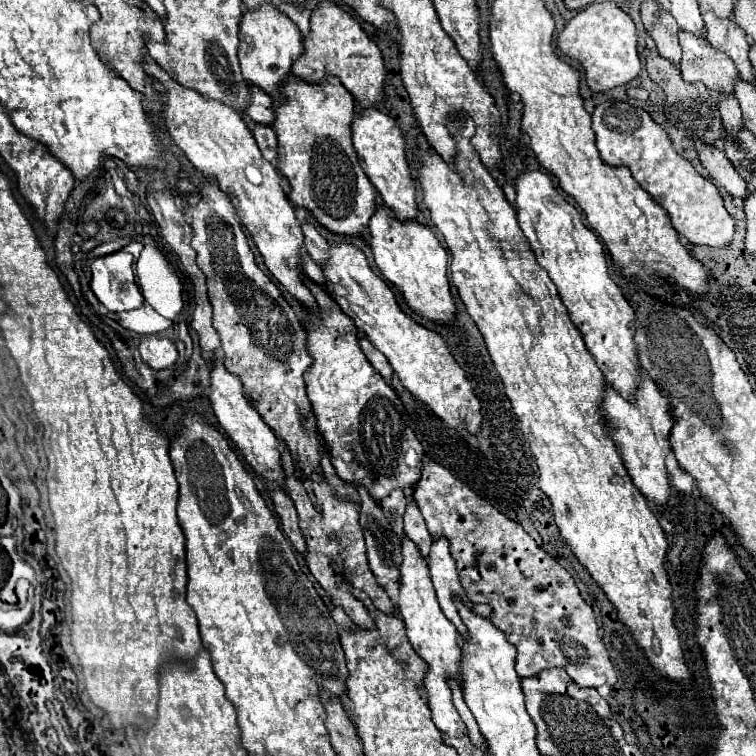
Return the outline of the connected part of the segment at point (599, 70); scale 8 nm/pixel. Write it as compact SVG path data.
M612 1L592 3L586 9L582 9L576 17L572 17L566 23L564 31L558 35L556 41L558 49L564 55L576 59L584 67L586 83L592 93L606 93L618 85L626 85L642 69L638 57L636 27L632 19L624 11L620 11Z

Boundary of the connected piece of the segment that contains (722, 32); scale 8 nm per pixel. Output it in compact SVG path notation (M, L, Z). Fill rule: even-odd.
M700 5L700 13L702 13L702 19L704 19L704 29L706 29L704 37L706 37L706 41L712 47L724 51L736 63L736 69L738 69L742 79L752 81L754 71L752 71L750 59L748 59L750 45L746 41L744 29L738 27L732 19L720 19L720 17L712 15L710 7Z

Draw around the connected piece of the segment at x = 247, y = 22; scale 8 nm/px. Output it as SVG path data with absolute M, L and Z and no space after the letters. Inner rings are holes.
M264 1L256 11L244 13L240 23L238 57L242 75L248 83L256 83L274 99L282 97L282 85L288 79L292 63L300 57L300 53L304 53L304 45L298 27L286 15L280 15L280 11L276 11L268 1Z

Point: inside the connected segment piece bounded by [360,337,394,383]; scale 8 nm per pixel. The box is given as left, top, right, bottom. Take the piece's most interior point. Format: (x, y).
(381, 365)

